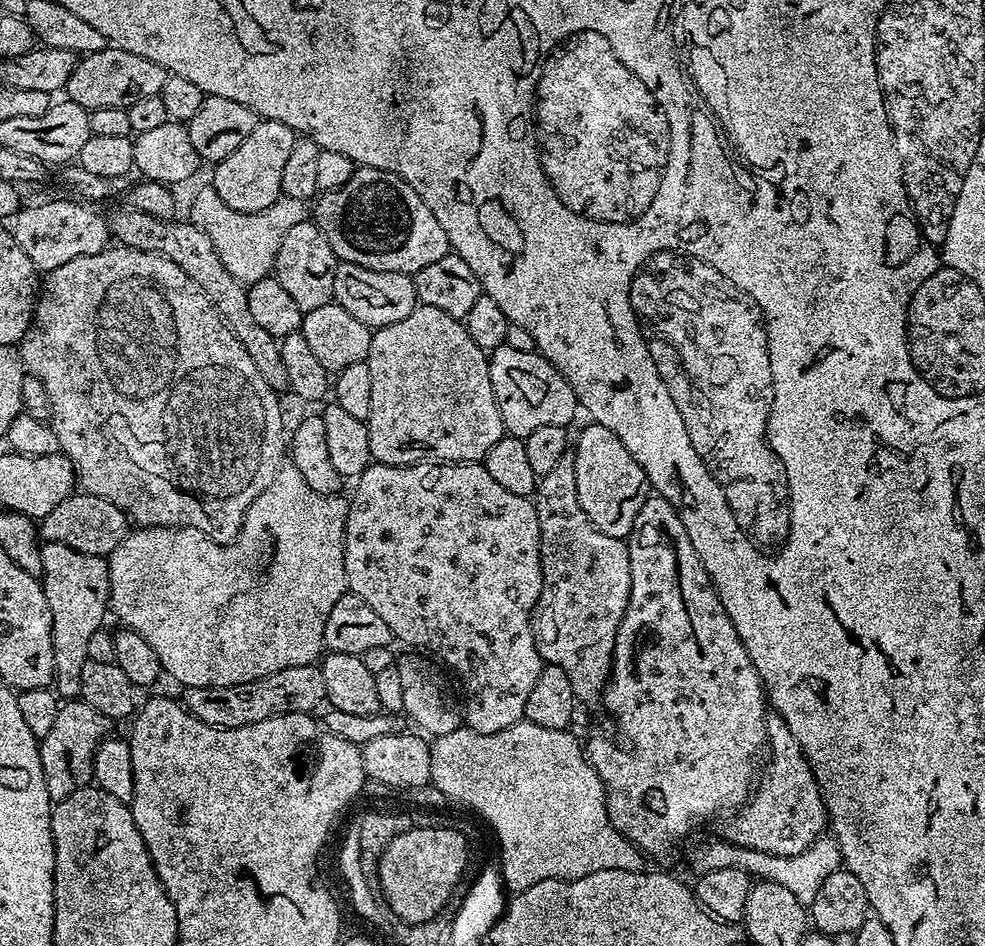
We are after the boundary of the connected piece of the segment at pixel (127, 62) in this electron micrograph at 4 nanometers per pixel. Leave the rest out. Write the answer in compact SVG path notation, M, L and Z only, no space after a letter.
M106 47L100 52L87 53L77 63L74 74L66 89L67 99L89 112L102 110L102 106L118 106L129 108L138 98L158 96L162 86L166 86L166 78L170 73L158 62L150 62L150 58L142 58L138 54L130 54L130 50Z

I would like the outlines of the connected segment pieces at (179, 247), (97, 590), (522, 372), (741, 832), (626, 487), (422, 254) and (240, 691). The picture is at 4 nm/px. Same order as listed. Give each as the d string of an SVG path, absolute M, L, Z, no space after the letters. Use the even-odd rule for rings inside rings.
M129 206L120 208L113 216L110 216L110 232L116 236L121 245L125 248L137 248L147 252L157 252L170 262L182 266L186 270L188 277L199 286L206 298L216 307L216 311L224 318L224 325L242 342L246 354L250 354L250 362L254 362L258 374L270 386L272 391L277 394L289 391L288 379L286 378L286 366L282 363L282 354L277 337L266 334L258 322L250 314L250 302L248 301L248 288L240 284L236 278L224 266L222 260L218 258L218 252L214 250L214 244L201 228L196 227L191 222L176 220L177 218L165 218L146 214L141 208Z
M45 543L40 549L42 558L42 583L46 602L52 615L52 641L56 679L54 691L61 698L80 695L82 666L87 662L86 645L94 630L105 627L104 615L109 615L112 583L107 559L94 554L82 554L65 544Z
M504 343L491 352L488 365L494 398L502 414L507 435L523 438L538 430L538 426L571 425L571 420L578 413L574 390L568 385L564 375L539 352L514 350Z
M779 714L767 717L768 739L768 776L764 776L755 785L750 799L739 810L731 813L724 824L723 839L738 848L753 848L766 854L789 856L806 850L821 836L825 835L830 824L829 808L816 781L804 748L790 730L790 726Z
M595 422L580 432L580 437L574 440L574 455L576 457L576 497L589 522L602 534L610 534L610 538L624 540L632 534L632 523L638 518L638 510L650 495L650 485L647 474L640 463L626 450L622 438L614 434L606 426Z
M357 167L356 172L348 182L343 183L342 186L338 186L336 190L319 193L314 200L314 222L322 230L326 242L330 242L330 250L334 250L337 261L345 264L357 264L366 270L415 274L418 270L422 270L422 266L431 266L433 262L438 262L438 258L449 255L450 252L446 230L442 230L438 218L434 218L434 214L430 214L430 206L426 206L426 202L422 202L422 198L414 190L414 186L407 184L398 174L387 172L386 170L378 170L377 168Z
M316 664L306 666L290 666L286 670L278 670L274 674L266 674L262 678L252 680L248 684L235 684L234 686L206 686L205 688L184 688L182 703L194 718L202 723L209 724L211 728L237 728L250 726L254 722L262 722L271 716L294 714L295 712L315 713L316 707L325 703L328 691L326 682L322 682L322 674Z

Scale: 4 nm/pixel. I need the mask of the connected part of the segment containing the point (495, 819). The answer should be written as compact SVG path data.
M521 720L519 724L515 724L514 726L510 726L506 730L498 730L498 734L478 734L470 727L461 726L455 728L453 732L450 734L442 734L441 736L435 737L431 741L430 747L432 749L432 779L431 783L434 785L435 788L438 790L442 790L451 798L453 801L461 800L462 803L465 804L468 808L473 808L474 811L477 812L475 815L477 817L485 816L488 819L487 827L491 829L493 828L496 831L496 840L500 843L500 864L499 867L502 869L502 879L504 882L505 889L511 890L513 893L521 892L522 890L526 890L530 886L534 886L538 882L546 882L547 880L577 880L578 878L582 878L586 874L594 874L598 870L614 870L617 868L618 870L628 870L633 871L639 869L641 867L640 859L642 859L642 853L639 848L636 847L635 844L631 844L627 837L623 835L615 825L612 824L611 817L608 816L608 797L609 793L606 791L606 787L603 781L600 780L600 775L592 768L592 764L589 762L588 757L586 755L586 748L583 743L579 744L578 741L575 740L574 737L571 736L571 731L559 728L558 730L550 730L546 726L538 726L537 724L531 724L529 720Z

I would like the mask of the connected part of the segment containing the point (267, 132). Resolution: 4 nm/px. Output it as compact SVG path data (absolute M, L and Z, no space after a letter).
M257 119L254 130L240 145L234 154L226 154L215 165L210 186L230 206L239 212L261 212L280 199L282 193L282 169L290 159L290 149L294 146L298 133L290 126L273 120Z

